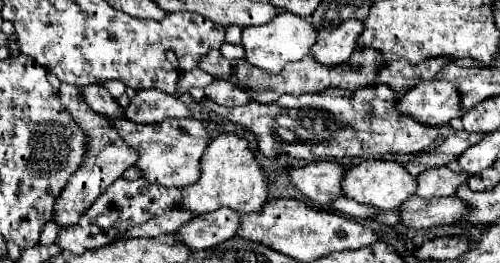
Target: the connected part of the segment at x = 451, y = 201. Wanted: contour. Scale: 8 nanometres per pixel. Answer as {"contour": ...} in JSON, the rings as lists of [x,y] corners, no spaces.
{"contour":[[[409,197],[401,205],[401,219],[403,225],[415,227],[415,229],[427,229],[437,225],[451,225],[455,217],[463,217],[467,213],[467,205],[459,201],[459,197],[441,197],[441,199],[421,199],[421,197]]]}

